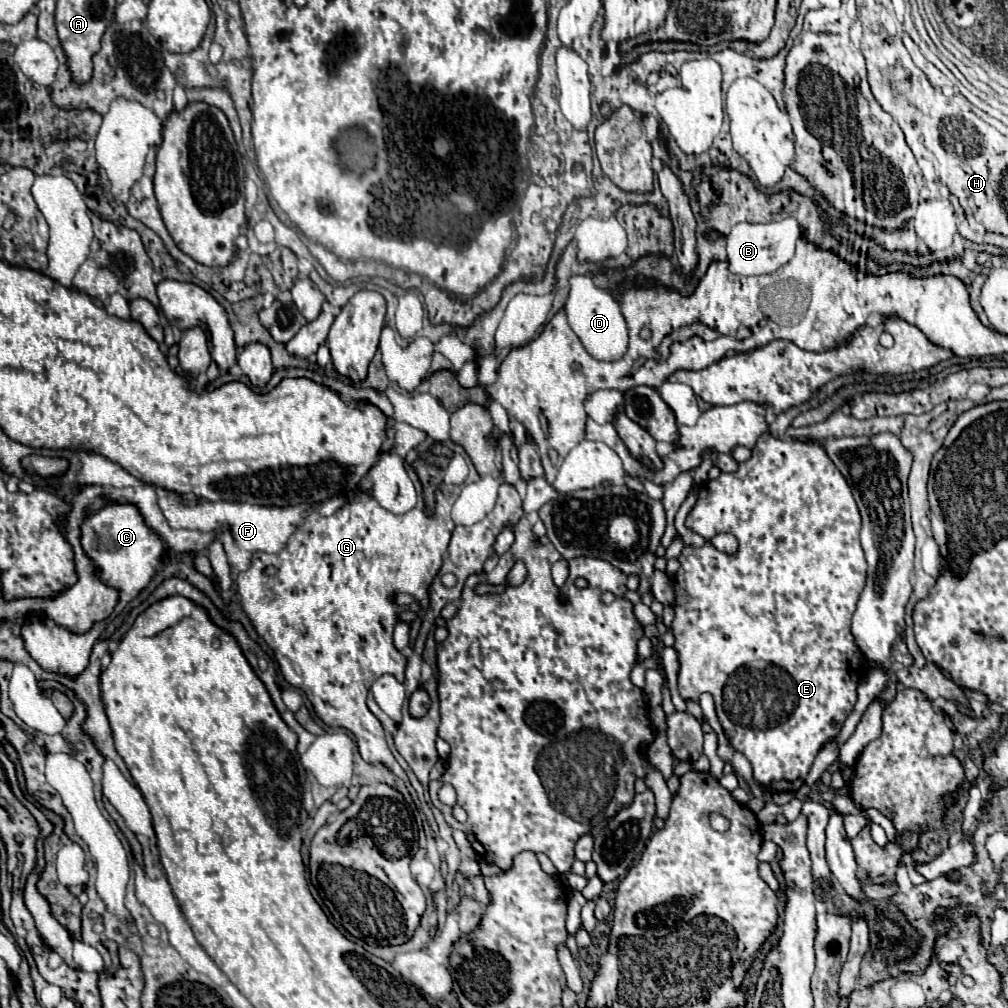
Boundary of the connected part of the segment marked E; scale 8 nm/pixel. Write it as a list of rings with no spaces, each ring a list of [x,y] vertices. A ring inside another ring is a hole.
[[[762,434],[758,438],[756,446],[752,448],[750,456],[752,466],[746,460],[744,464],[740,464],[738,472],[720,474],[716,480],[710,480],[700,488],[698,502],[686,518],[686,526],[704,538],[712,538],[718,532],[730,532],[738,538],[740,550],[734,556],[722,554],[710,544],[706,544],[702,548],[686,546],[682,550],[682,554],[678,556],[680,570],[674,576],[674,590],[676,590],[674,614],[676,616],[674,616],[672,628],[674,628],[674,638],[676,638],[674,648],[678,652],[678,664],[680,664],[680,672],[678,672],[680,696],[684,700],[686,698],[698,700],[698,694],[710,692],[716,702],[718,720],[720,720],[726,736],[730,738],[732,746],[750,760],[752,770],[754,770],[754,780],[774,792],[796,792],[798,786],[804,784],[820,746],[840,732],[838,722],[844,722],[848,718],[848,714],[854,710],[856,686],[868,670],[868,666],[860,658],[860,652],[858,652],[852,632],[850,632],[850,620],[856,610],[856,600],[858,600],[858,594],[864,588],[864,580],[866,580],[866,560],[864,560],[864,552],[860,546],[860,538],[858,538],[860,514],[858,514],[856,500],[854,500],[852,490],[846,484],[844,476],[836,468],[828,470],[830,460],[828,460],[824,448],[818,444],[788,442],[788,440],[776,442],[776,440],[780,440],[780,438]]]

